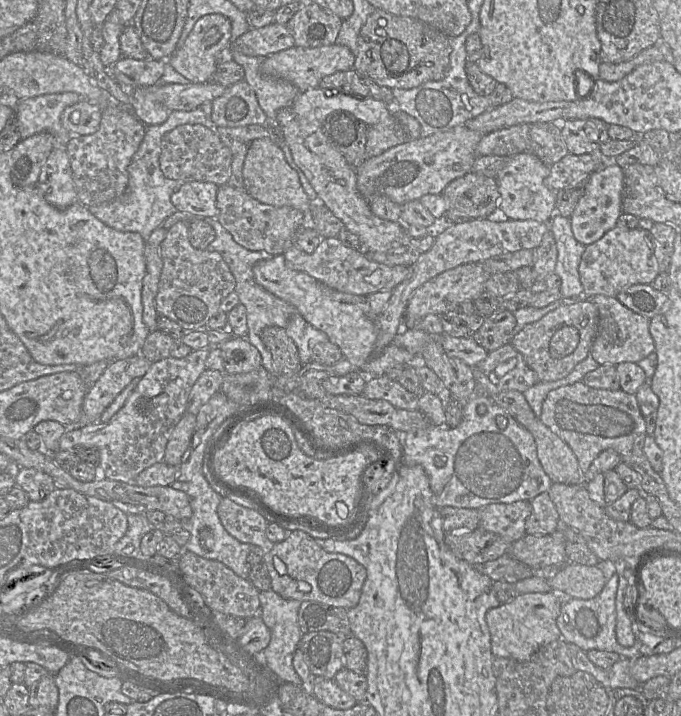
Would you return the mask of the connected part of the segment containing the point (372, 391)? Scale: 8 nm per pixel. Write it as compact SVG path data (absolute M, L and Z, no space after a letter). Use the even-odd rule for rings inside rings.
M388 376L367 377L362 393L369 399L386 400L396 408L418 410L419 397Z

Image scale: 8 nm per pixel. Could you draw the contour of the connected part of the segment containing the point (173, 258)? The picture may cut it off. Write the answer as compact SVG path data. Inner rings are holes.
M180 221L167 230L160 244L162 270L155 308L158 315L176 322L184 332L204 331L207 321L219 311L221 301L235 289L235 278L216 251L194 248L189 241L189 222Z

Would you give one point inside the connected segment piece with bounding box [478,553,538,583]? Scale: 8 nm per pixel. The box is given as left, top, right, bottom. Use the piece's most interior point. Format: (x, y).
(507, 568)

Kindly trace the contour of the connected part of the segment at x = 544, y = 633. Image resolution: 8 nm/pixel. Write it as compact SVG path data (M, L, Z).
M555 592L517 595L512 601L490 609L486 623L494 657L527 661L542 646L561 638L556 624L565 597Z

